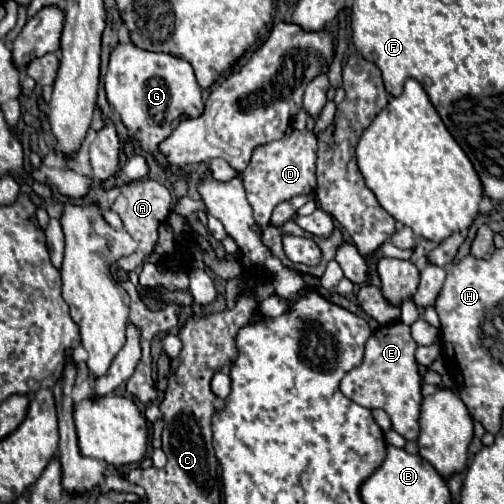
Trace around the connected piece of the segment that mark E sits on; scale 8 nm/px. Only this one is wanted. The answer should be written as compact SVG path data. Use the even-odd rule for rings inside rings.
M403 322L381 326L365 344L363 364L349 370L341 380L341 392L365 408L383 408L391 418L391 428L405 440L417 440L421 414L421 374L415 360L417 342Z

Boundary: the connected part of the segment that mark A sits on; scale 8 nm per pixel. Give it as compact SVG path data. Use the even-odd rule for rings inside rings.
M143 178L143 180L137 180L137 182L131 182L127 186L121 188L121 194L117 196L117 200L113 202L111 210L115 214L119 214L121 222L123 222L123 230L127 230L133 240L137 242L137 250L131 254L131 256L123 256L123 260L117 260L117 262L111 266L110 270L114 278L117 278L117 269L120 268L129 272L129 270L135 270L139 265L142 265L147 256L153 252L155 244L157 244L157 228L159 224L169 216L171 212L171 206L173 206L173 200L171 200L171 194L165 186L161 186L159 182L155 180L149 180L149 178Z

